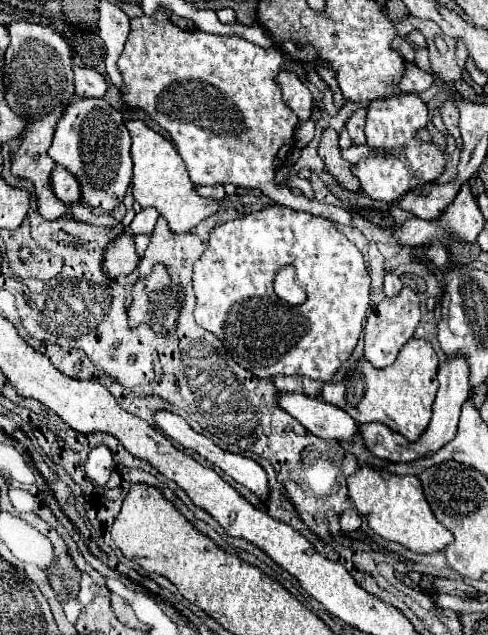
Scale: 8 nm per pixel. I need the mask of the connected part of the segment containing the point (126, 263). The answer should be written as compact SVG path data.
M123 233L111 241L105 253L105 273L115 279L119 275L129 275L137 269L139 255L135 249L135 241L131 233Z

